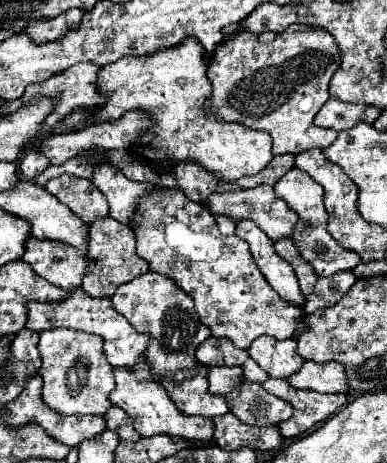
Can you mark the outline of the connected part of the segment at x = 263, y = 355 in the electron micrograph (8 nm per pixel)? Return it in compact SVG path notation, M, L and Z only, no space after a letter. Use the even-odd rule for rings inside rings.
M263 335L255 339L247 351L251 359L255 359L259 367L263 367L269 373L269 377L285 379L287 375L293 375L295 371L299 371L299 367L303 365L303 359L299 359L295 347L297 347L295 339L279 341L275 337Z

